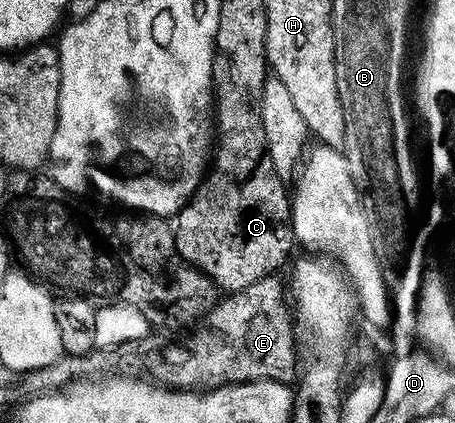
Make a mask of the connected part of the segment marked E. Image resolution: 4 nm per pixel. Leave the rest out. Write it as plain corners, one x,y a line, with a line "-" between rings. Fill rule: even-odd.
271,274
265,279
255,281
255,285
247,285
247,289
234,291
222,298
209,311
209,328
198,339
189,339
181,344
173,343
170,347
163,348
161,355
146,357
145,363
150,371
148,374
166,389
212,389
223,387
227,383
252,383
255,379
274,379
280,383
289,383
298,370
299,355
295,350
287,287
277,278
276,274

